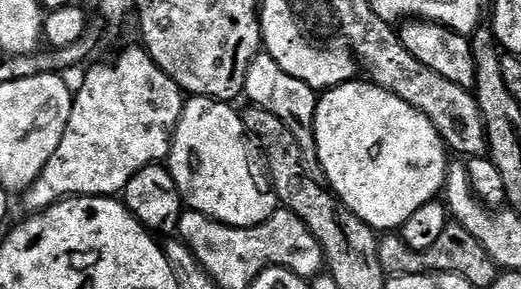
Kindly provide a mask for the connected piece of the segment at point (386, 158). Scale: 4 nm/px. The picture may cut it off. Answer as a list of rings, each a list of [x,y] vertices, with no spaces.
[[[372,80],[361,81],[344,82],[318,97],[317,159],[328,189],[347,209],[372,230],[393,232],[407,216],[444,191],[447,147],[435,124],[423,112],[379,88]]]

